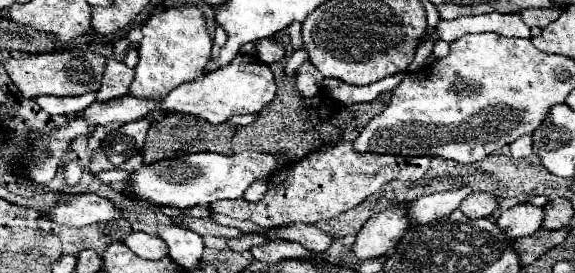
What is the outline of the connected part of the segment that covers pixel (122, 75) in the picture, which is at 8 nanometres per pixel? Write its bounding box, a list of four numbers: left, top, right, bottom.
[86,42,134,100]

